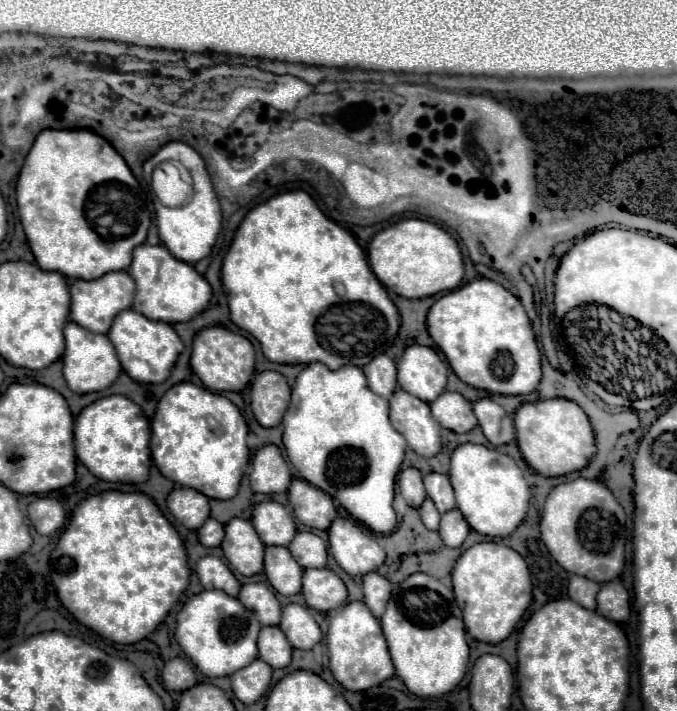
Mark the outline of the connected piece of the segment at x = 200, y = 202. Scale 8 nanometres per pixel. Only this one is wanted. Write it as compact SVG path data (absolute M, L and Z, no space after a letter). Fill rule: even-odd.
M169 142L169 144L165 144L155 156L151 156L145 162L145 166L143 166L145 178L151 178L151 172L155 170L155 166L165 162L165 160L177 160L177 162L185 164L185 168L193 176L195 194L193 194L191 202L181 206L181 208L167 208L163 204L155 204L159 238L171 250L171 254L175 258L179 258L183 262L189 262L189 264L195 264L195 262L203 260L205 256L209 256L211 248L215 246L215 240L217 240L219 230L221 230L221 206L219 206L219 200L217 200L217 196L213 192L213 186L211 186L205 162L203 162L203 158L191 146L187 146L183 142Z

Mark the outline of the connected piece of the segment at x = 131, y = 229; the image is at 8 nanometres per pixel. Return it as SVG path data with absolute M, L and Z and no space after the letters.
M43 130L29 150L17 180L17 208L39 268L81 280L95 280L113 270L127 270L133 248L145 242L151 226L151 214L141 212L137 194L137 178L103 136L91 130Z

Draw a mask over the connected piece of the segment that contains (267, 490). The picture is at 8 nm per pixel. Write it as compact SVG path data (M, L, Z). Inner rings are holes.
M263 446L255 452L253 456L253 462L251 462L253 470L249 474L249 480L251 480L251 488L253 492L259 492L259 494L283 494L287 492L287 488L291 486L291 470L285 462L285 458L281 456L279 448L277 446Z

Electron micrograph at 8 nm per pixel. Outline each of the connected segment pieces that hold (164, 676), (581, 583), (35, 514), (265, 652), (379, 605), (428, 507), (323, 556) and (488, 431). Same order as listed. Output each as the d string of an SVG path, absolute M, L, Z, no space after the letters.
M183 658L169 660L161 672L161 680L165 690L175 690L175 692L185 692L187 688L193 688L197 684L195 670Z
M571 576L569 578L567 594L569 594L571 600L575 600L577 604L581 604L583 608L589 608L589 610L597 608L597 602L595 602L597 592L599 592L599 584L597 582L587 580L583 576Z
M37 498L35 502L29 504L27 516L35 530L43 536L55 534L63 524L65 524L65 510L57 498Z
M263 626L259 632L259 658L271 668L285 668L291 662L293 648L287 644L281 628L277 626Z
M369 572L367 576L363 576L363 594L365 604L369 606L373 616L379 618L391 596L391 582L387 578L381 578L377 572Z
M427 498L421 508L419 508L419 514L421 514L421 520L423 524L429 528L429 530L439 530L439 520L441 520L441 514L437 512L435 504Z
M297 532L289 548L295 560L303 568L325 568L327 566L327 546L313 532Z
M481 398L473 404L473 412L479 420L479 426L485 434L485 438L493 444L493 446L501 446L501 444L507 444L511 440L515 440L515 434L513 434L513 426L511 426L511 420L507 416L507 412L495 404L493 400L489 398Z

